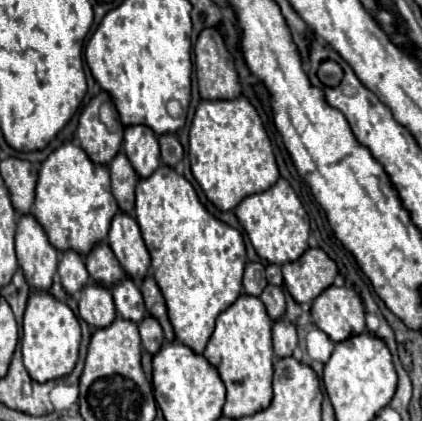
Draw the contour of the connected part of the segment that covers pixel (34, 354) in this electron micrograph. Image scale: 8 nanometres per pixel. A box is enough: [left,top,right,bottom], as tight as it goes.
[22,289,80,381]

